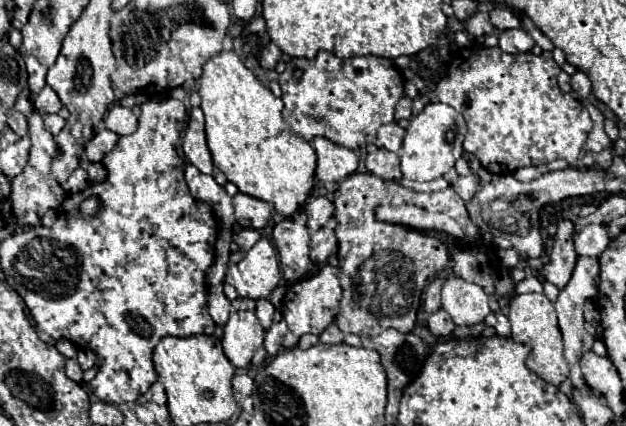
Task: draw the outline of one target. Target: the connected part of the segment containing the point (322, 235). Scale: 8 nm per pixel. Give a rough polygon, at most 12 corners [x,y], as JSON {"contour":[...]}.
{"contour":[[321,227],[311,233],[311,259],[327,261],[337,245],[335,231]]}

